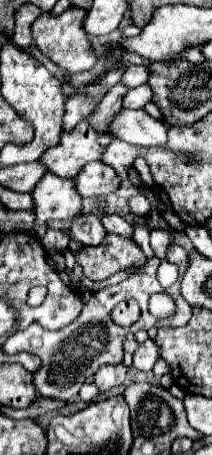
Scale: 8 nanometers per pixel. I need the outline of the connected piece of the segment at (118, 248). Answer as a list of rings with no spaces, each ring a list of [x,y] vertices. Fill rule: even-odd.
[[[107,233],[99,245],[95,247],[83,245],[75,253],[75,259],[83,267],[83,275],[87,279],[101,281],[119,271],[125,271],[131,265],[139,269],[143,265],[145,255],[133,239],[121,237],[115,233]]]

